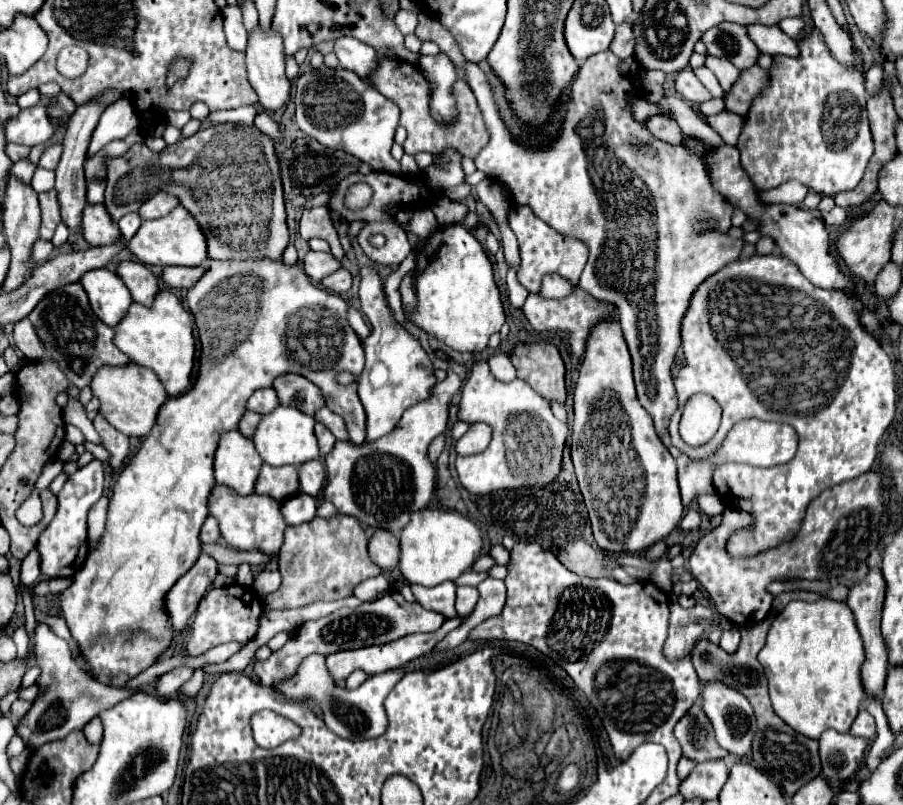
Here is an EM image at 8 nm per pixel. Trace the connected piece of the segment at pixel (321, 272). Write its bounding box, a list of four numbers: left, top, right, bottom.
[301,251,341,283]

